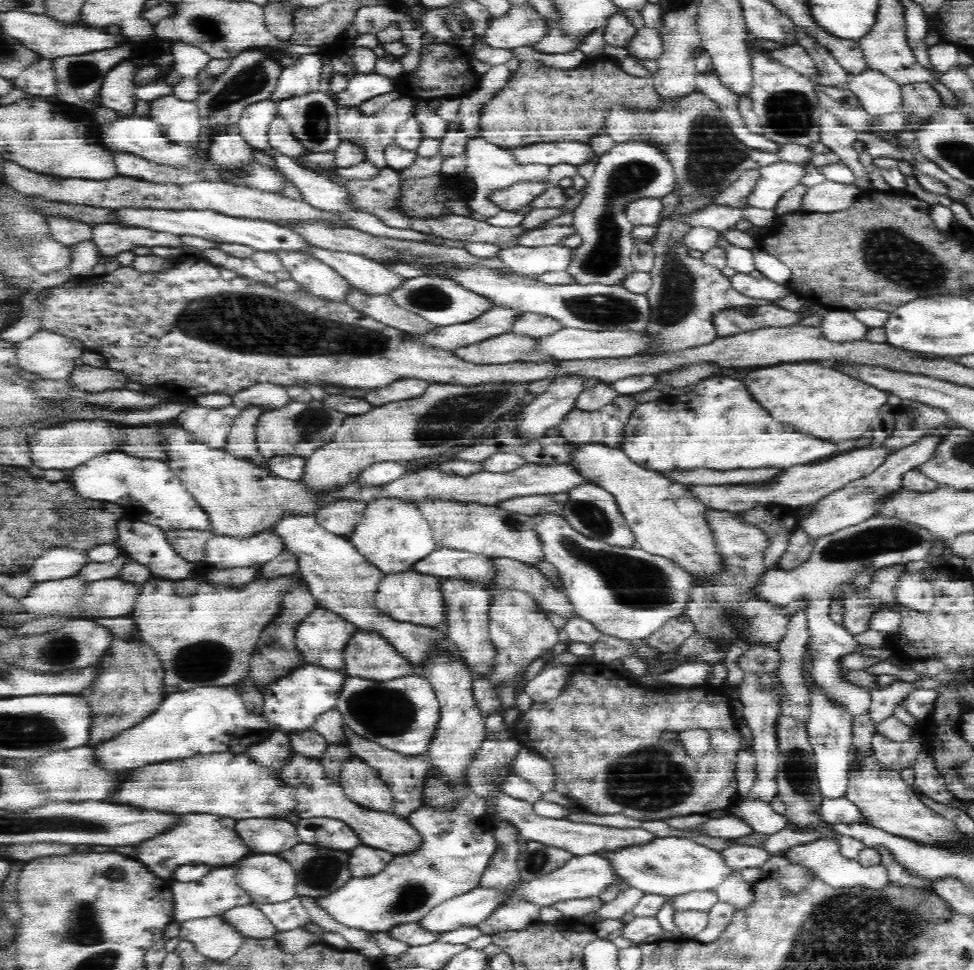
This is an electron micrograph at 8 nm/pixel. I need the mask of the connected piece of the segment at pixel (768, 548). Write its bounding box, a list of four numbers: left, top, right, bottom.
[733,502,800,569]

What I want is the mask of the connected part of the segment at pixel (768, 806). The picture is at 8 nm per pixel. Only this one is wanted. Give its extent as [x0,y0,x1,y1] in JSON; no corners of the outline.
[728,797,788,835]

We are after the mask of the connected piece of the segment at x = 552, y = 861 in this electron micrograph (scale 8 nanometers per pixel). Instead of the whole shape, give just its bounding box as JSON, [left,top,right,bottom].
[516,840,575,880]

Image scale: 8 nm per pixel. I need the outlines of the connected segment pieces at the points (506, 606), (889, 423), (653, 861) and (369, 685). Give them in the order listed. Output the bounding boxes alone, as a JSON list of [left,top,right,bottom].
[[490,591,558,684],[744,362,896,447],[594,836,731,897],[335,674,440,756]]

